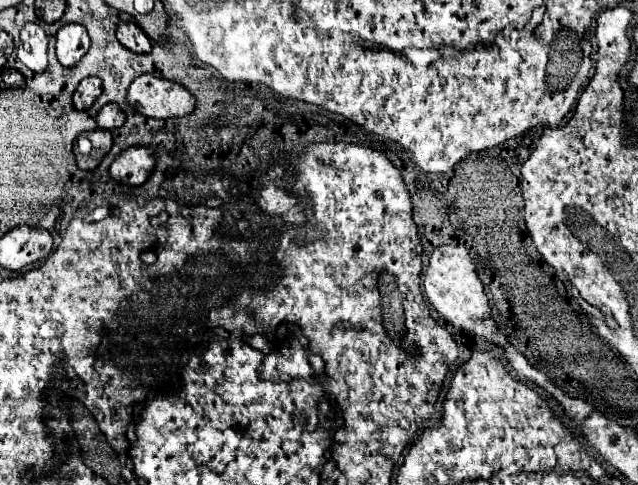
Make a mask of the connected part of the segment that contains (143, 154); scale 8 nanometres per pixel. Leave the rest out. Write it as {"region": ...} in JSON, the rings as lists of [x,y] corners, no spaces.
{"region":[[[130,147],[122,151],[110,165],[110,177],[118,185],[140,187],[154,169],[154,155],[146,147]]]}

